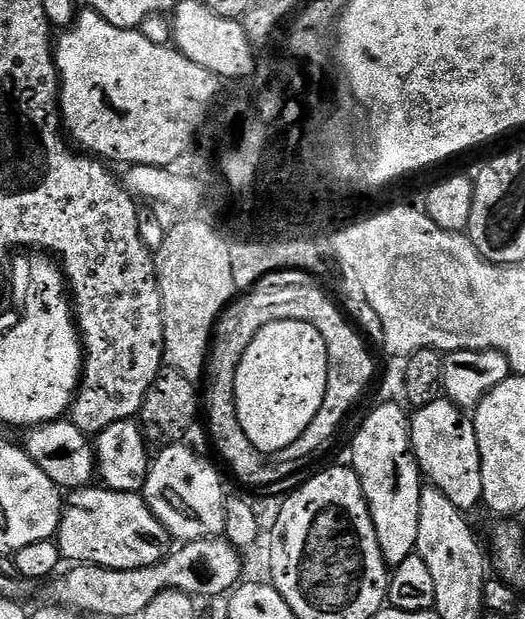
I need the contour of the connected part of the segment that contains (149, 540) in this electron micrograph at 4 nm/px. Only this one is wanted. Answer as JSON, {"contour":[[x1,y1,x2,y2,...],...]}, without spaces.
{"contour":[[103,486,77,488,67,493,60,513,58,543,61,557,65,561,72,560,68,562,76,564,97,564,114,570,138,570,142,566,154,566,170,551,170,537,166,526,153,514,148,501,141,493,116,492,112,488]]}

